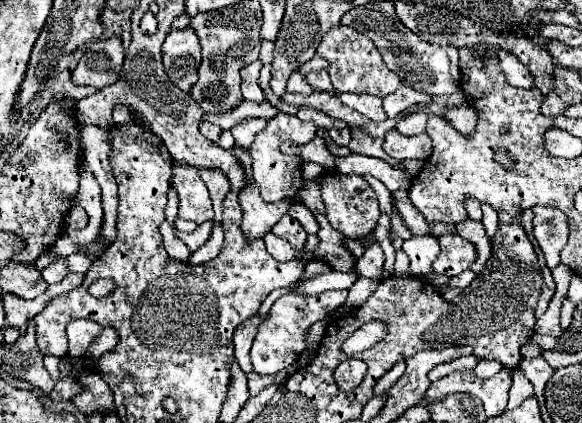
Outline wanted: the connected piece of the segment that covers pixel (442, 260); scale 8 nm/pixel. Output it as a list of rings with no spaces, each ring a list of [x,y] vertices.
[[[440,235],[438,237],[442,253],[432,263],[432,271],[438,275],[460,275],[470,267],[470,263],[476,259],[476,249],[470,241],[458,237],[458,235]]]

